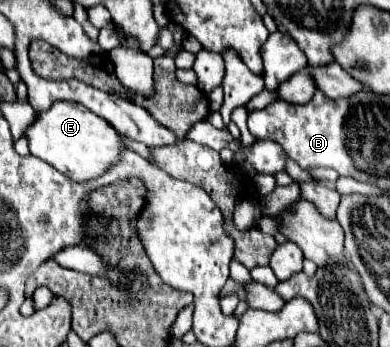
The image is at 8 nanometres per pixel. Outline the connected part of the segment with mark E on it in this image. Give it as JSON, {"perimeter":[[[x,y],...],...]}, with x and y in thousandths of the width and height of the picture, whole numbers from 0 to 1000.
{"perimeter":[[[149,294],[128,323],[103,329],[67,392],[77,403],[77,444],[123,467],[185,524],[226,524],[262,507],[277,484],[303,473],[308,444],[323,432],[313,392],[267,340],[210,311],[210,300],[179,294]]]}

